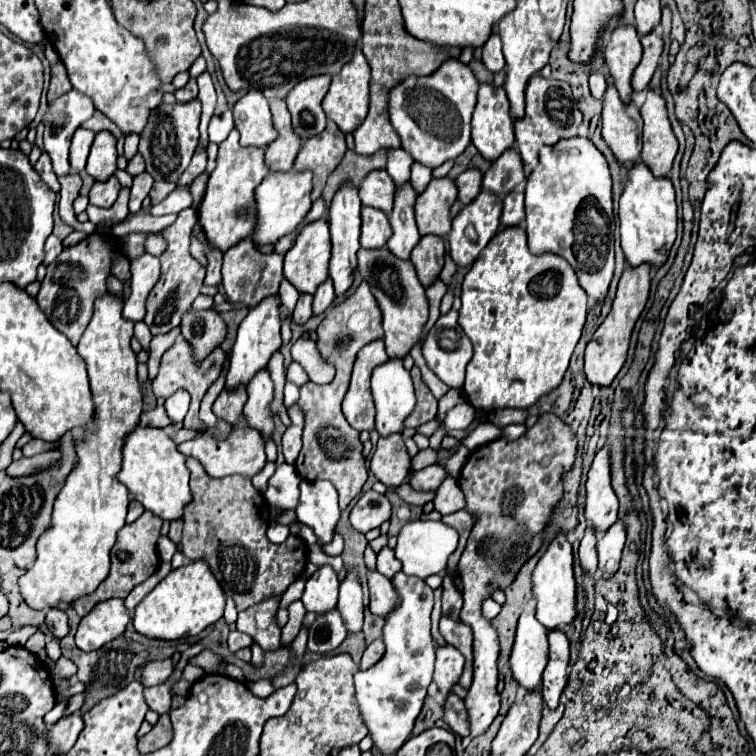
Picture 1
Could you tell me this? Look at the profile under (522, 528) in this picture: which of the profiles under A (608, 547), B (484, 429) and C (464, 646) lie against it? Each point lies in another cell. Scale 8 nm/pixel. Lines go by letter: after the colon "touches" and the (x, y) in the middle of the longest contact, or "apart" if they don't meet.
A: apart
B: touches (485, 444)
C: touches (472, 649)

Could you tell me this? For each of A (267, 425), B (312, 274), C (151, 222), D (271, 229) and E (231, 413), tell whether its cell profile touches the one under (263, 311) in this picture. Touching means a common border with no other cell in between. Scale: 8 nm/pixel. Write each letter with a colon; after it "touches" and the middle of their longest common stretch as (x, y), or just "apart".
A: touches (254, 375)
B: apart
C: apart
D: apart
E: touches (234, 390)

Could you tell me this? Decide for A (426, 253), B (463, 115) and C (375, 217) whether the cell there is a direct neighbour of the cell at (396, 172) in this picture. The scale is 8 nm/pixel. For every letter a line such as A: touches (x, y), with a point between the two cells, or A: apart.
A: apart
B: touches (408, 152)
C: apart

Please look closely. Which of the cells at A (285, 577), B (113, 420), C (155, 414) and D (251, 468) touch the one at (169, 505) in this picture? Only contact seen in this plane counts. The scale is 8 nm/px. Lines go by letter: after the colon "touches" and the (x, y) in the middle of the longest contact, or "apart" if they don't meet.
A: touches (189, 487)
B: touches (122, 463)
C: touches (152, 427)
D: touches (181, 452)

